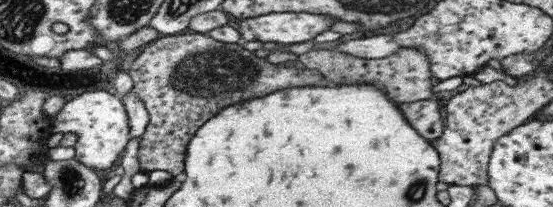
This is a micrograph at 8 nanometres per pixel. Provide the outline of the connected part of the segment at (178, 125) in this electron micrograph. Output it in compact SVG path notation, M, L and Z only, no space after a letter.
M185 33L174 35L162 35L159 39L149 43L141 50L141 53L129 66L126 72L132 81L132 91L143 102L145 111L148 114L148 123L140 136L137 149L137 158L140 171L147 174L155 170L163 170L173 176L179 176L183 172L183 161L185 149L193 133L209 117L219 114L225 106L231 106L235 102L259 98L265 94L271 94L281 88L291 86L331 86L333 83L325 79L318 71L310 69L279 68L265 58L257 58L253 51L245 50L237 42L227 44L217 42L210 34Z

